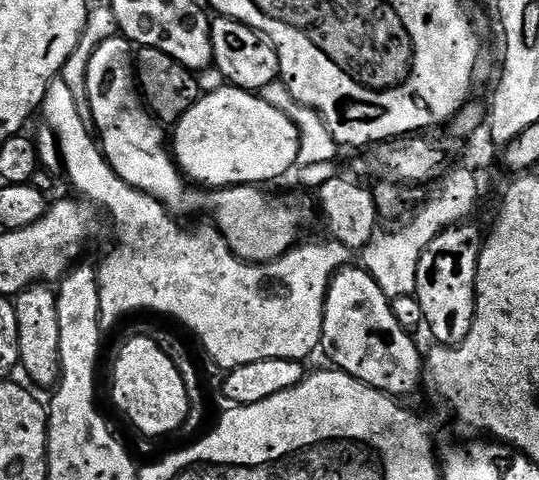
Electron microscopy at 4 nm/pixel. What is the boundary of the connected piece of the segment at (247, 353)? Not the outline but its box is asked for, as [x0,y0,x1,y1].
[39,77,354,372]

